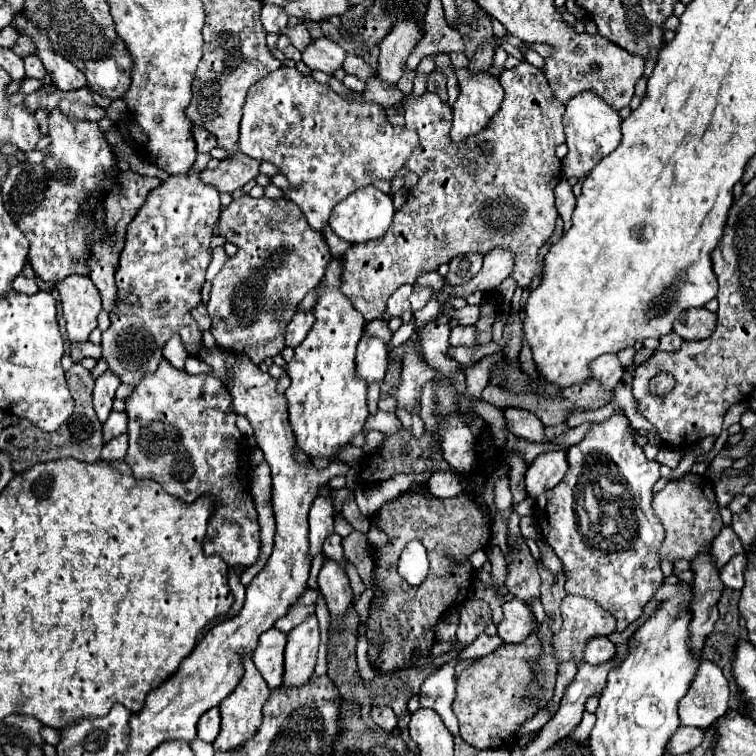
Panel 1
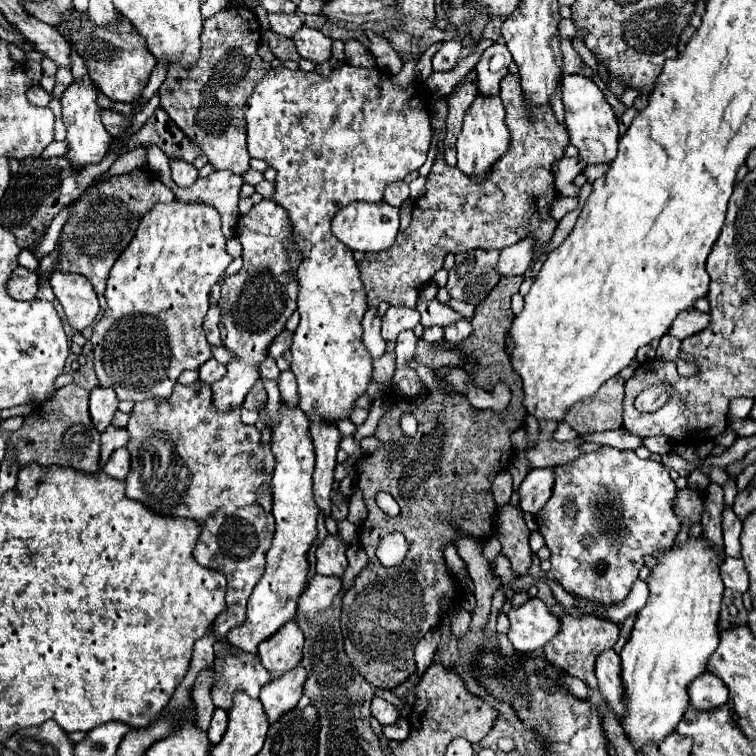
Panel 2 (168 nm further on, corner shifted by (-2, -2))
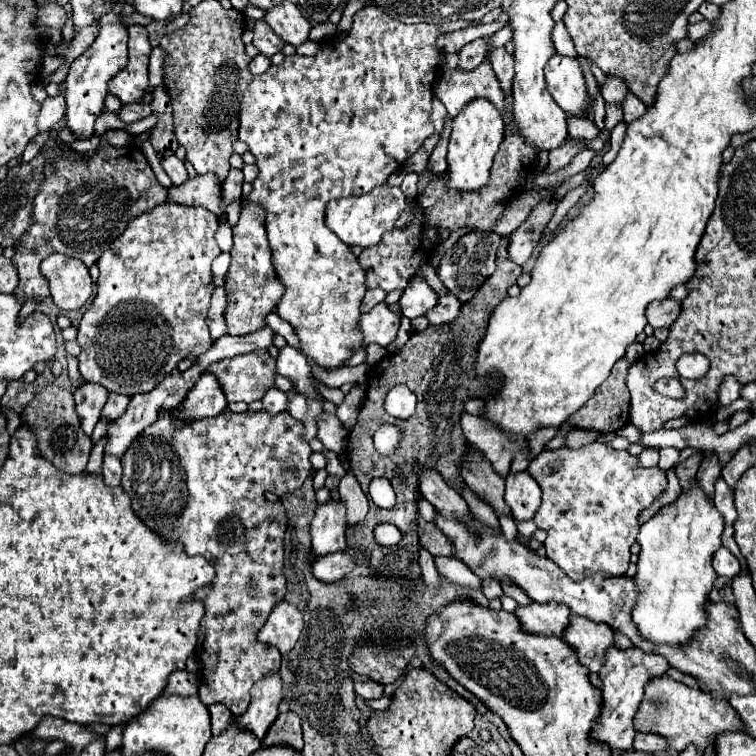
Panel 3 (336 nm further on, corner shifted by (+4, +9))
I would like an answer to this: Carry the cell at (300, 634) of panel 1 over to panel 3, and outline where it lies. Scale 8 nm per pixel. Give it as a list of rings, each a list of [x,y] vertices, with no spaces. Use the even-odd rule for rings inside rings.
[[[272,673],[272,677],[264,677],[264,681],[258,681],[252,687],[250,697],[250,705],[246,713],[236,719],[236,725],[240,725],[240,729],[250,731],[262,741],[268,727],[278,717],[278,705],[282,701],[280,675]]]

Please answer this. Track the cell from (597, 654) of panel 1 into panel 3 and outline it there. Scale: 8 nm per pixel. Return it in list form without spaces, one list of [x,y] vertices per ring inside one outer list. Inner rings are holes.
[[[616,647],[608,649],[606,653],[606,661],[600,669],[600,679],[604,683],[602,689],[602,711],[598,715],[598,719],[594,721],[592,729],[590,729],[590,737],[592,741],[600,741],[604,745],[608,745],[610,749],[620,749],[620,751],[628,751],[632,747],[634,741],[634,713],[642,701],[642,693],[644,693],[644,685],[654,679],[654,677],[662,677],[666,675],[666,671],[670,669],[668,661],[660,655],[652,655],[652,653],[644,653],[640,649],[628,649],[628,651],[620,651]]]

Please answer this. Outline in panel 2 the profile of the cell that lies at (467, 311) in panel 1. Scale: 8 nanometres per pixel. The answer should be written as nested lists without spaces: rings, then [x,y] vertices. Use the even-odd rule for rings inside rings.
[[[438,300],[418,302],[416,304],[416,310],[422,314],[420,324],[424,324],[424,326],[442,326],[444,328],[444,326],[456,324],[458,320],[464,320],[464,316],[460,312],[452,310],[446,304],[440,304]]]

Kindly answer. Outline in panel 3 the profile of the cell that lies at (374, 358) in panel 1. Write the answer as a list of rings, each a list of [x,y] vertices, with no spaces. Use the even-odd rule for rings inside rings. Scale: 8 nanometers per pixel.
[[[368,289],[366,295],[364,295],[364,299],[362,299],[362,307],[360,307],[362,313],[368,313],[374,305],[382,303],[384,297],[386,297],[386,291],[384,289]]]

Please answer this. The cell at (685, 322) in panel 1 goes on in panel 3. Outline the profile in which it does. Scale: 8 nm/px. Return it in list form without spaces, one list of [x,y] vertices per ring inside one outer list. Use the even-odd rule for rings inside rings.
[[[674,299],[652,301],[646,307],[646,319],[654,329],[670,327],[672,321],[676,321],[676,315],[680,315],[680,301],[674,301]]]

